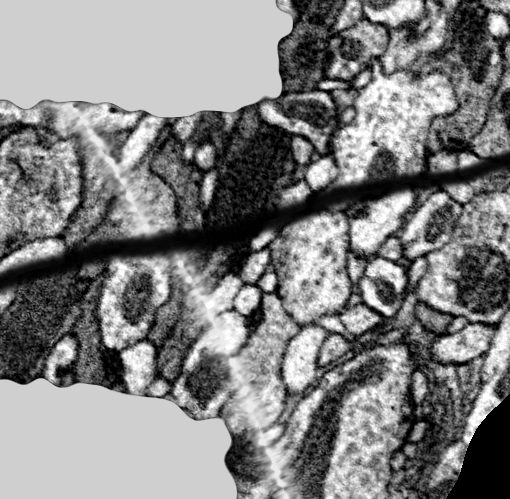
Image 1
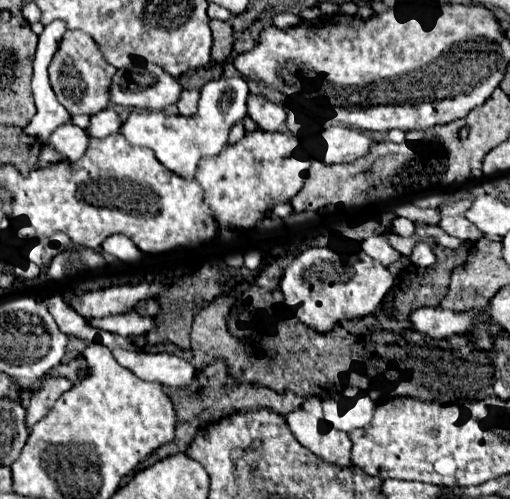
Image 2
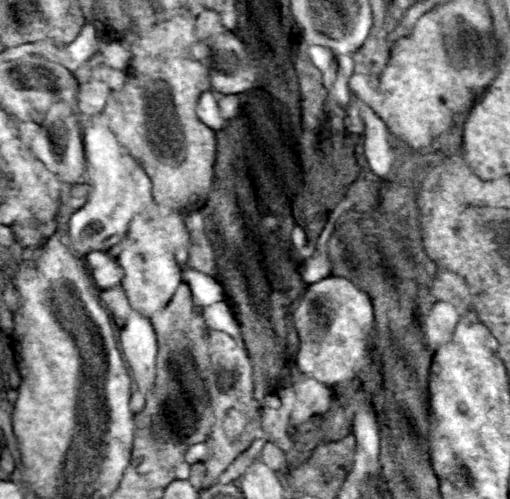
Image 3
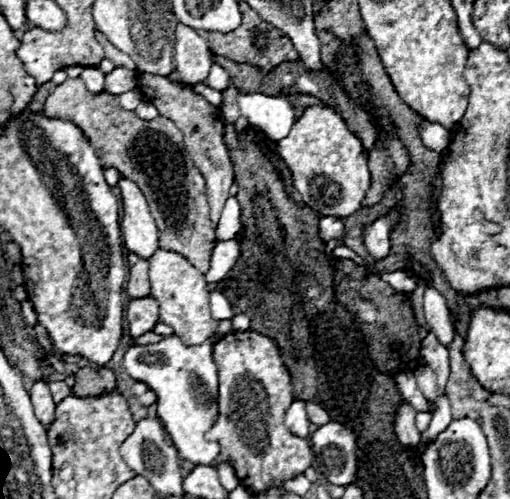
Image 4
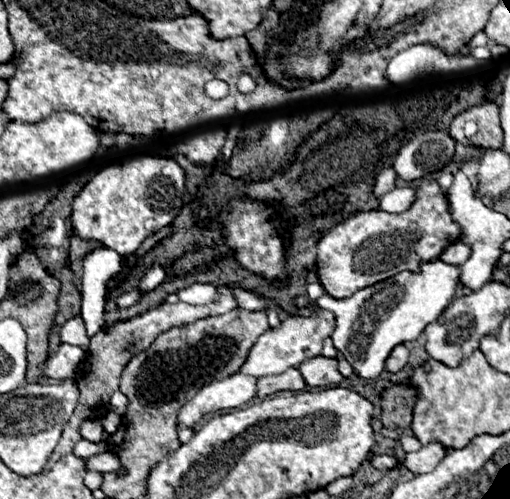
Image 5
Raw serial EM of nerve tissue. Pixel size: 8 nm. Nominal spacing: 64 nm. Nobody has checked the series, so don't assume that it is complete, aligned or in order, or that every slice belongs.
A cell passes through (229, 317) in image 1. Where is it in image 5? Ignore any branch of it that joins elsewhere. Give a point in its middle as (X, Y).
(196, 294)

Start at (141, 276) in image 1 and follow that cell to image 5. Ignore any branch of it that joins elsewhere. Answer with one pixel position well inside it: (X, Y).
(134, 194)

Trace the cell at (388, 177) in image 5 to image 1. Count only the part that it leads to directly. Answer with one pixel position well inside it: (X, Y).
(301, 150)

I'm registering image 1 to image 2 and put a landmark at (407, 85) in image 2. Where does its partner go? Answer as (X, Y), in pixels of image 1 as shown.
(316, 466)

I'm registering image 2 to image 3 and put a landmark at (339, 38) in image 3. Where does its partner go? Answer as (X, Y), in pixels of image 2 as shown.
(49, 341)

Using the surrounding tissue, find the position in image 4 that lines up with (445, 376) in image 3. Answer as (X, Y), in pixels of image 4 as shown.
(408, 78)

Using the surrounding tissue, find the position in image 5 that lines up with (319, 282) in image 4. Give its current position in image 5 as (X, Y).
(255, 197)

